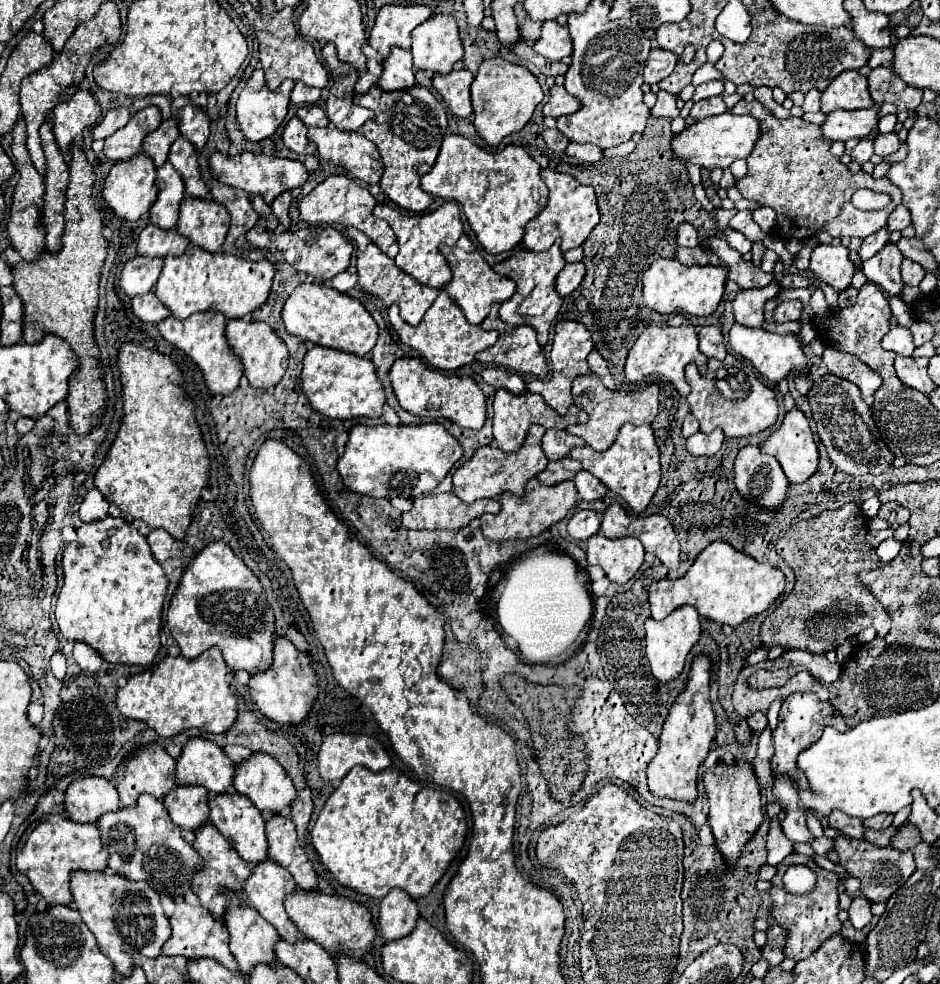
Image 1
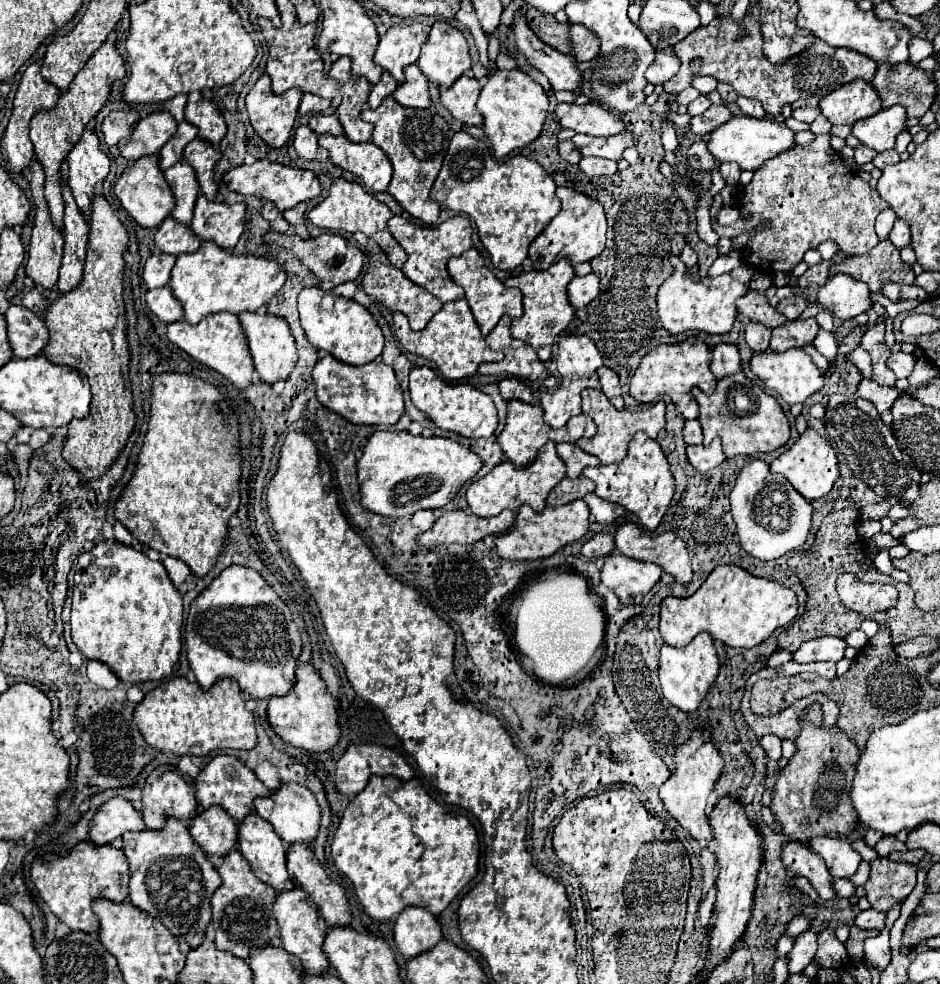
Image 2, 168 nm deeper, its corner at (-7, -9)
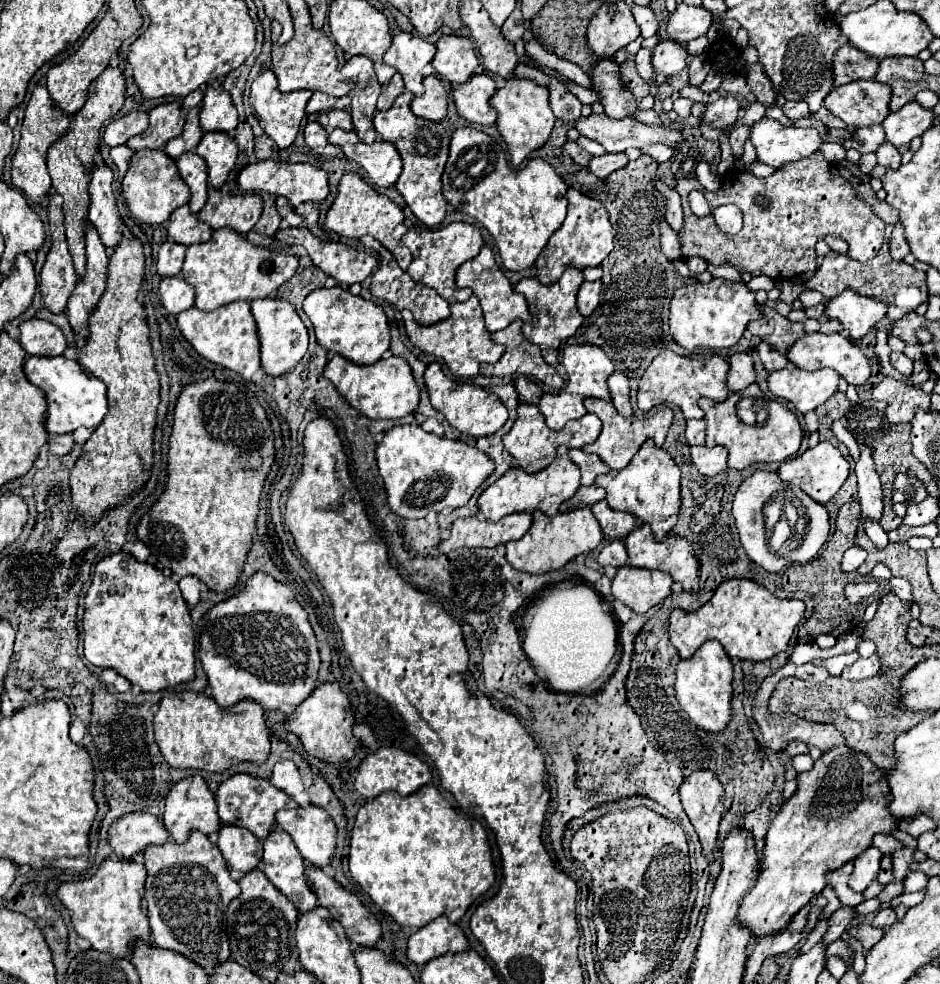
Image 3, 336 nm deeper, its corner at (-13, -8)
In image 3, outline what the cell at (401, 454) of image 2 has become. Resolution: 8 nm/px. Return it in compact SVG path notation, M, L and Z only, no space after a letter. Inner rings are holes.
M400 424L384 432L376 448L376 464L384 480L388 506L402 518L424 518L428 512L464 506L494 470L494 462L478 448L428 434L416 424Z

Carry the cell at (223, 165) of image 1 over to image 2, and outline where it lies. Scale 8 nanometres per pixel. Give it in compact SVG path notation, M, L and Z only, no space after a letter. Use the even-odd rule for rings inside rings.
M258 159L252 165L240 165L240 167L234 167L232 171L228 171L224 175L224 183L236 193L256 195L256 197L262 197L266 201L272 201L278 207L278 211L282 211L282 213L286 211L284 219L296 229L296 233L302 239L310 239L310 233L306 229L306 203L302 203L302 201L314 199L322 193L318 177L312 171L280 165L280 163L274 163L270 159Z

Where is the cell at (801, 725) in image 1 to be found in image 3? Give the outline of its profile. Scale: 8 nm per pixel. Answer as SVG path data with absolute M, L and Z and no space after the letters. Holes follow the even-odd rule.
M848 746L822 752L814 768L798 774L796 782L798 790L782 804L766 834L758 882L740 906L740 922L756 936L782 930L800 908L824 890L826 872L854 860L872 844L874 834L890 834L898 828L898 820L886 810L890 796L884 772L868 756Z

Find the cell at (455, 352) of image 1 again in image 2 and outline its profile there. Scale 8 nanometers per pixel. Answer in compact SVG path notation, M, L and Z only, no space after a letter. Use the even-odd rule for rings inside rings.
M466 299L444 303L442 309L428 321L428 327L422 331L412 331L404 313L394 313L394 333L402 347L414 355L420 355L432 361L446 379L462 379L476 373L478 365L484 361L502 361L502 351L492 351L484 341L476 319L468 307Z

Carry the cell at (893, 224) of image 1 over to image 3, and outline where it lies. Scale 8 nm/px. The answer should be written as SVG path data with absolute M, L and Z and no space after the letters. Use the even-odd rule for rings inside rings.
M900 222L894 226L892 238L890 238L890 254L894 260L902 260L906 254L910 252L910 246L904 238L904 226L900 226Z

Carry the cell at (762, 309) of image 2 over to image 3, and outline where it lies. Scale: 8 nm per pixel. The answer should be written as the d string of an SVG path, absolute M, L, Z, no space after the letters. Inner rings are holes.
M758 304L758 310L762 310L762 318L748 324L750 334L760 336L764 342L776 346L778 352L786 354L786 350L804 336L804 328L800 322L790 322L782 314L778 314L774 308L768 308L764 304Z

